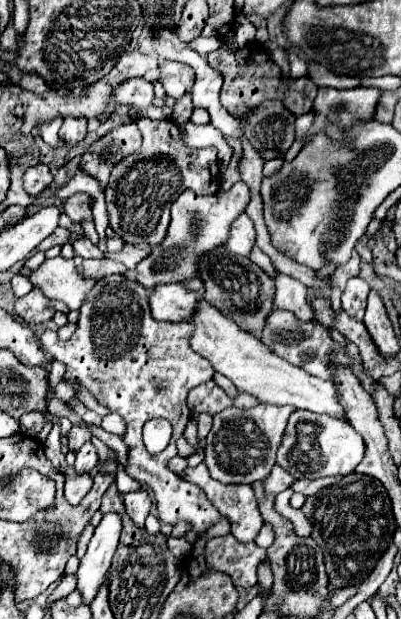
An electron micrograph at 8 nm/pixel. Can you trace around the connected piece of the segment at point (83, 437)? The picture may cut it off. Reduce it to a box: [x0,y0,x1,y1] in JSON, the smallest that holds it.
[68,426,92,452]

